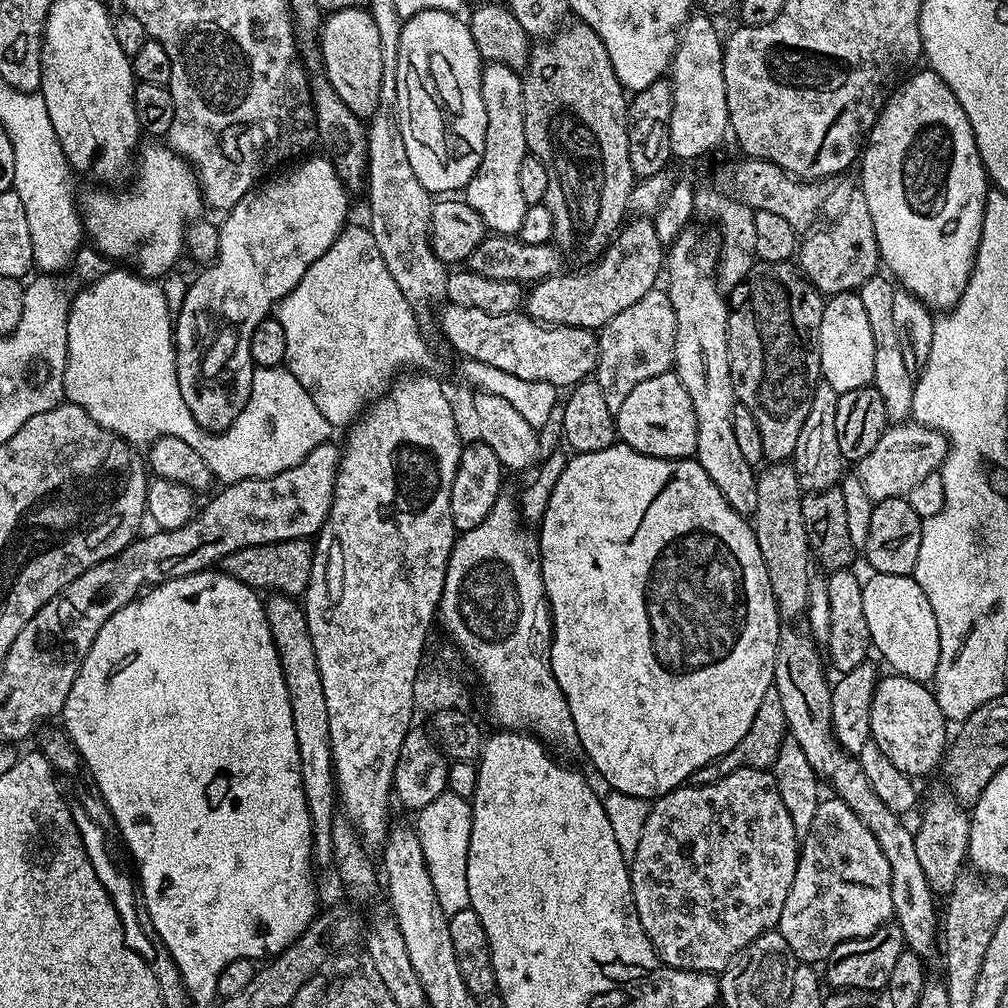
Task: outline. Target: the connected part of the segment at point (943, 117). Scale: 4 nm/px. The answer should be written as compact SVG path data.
M913 71L907 79L897 84L896 89L884 103L884 109L880 111L880 116L877 118L872 131L868 133L866 143L862 148L862 159L858 164L858 169L860 168L858 184L864 190L866 206L870 206L870 218L874 222L874 234L878 238L878 250L883 267L889 268L887 271L895 277L903 291L917 296L920 301L928 305L929 309L947 310L956 306L968 285L968 279L976 261L976 251L982 238L983 209L986 206L986 198L990 191L990 181L988 171L984 168L980 151L976 145L976 135L972 129L972 123L970 118L966 118L966 110L962 110L962 106L958 106L958 98L954 98L954 90L950 90L950 86L946 86L946 82L942 82L942 78L938 78L936 72L920 71Z

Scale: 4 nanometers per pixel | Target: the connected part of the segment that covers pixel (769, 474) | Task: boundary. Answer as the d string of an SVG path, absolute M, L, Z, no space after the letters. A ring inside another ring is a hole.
M788 462L769 463L757 475L756 489L758 506L752 511L750 523L758 538L758 550L762 550L762 562L766 562L766 574L770 578L770 590L776 599L776 609L785 621L792 622L795 616L803 617L808 606L811 576L808 566L811 566L812 560L808 531L802 518L805 493L798 482L795 467Z

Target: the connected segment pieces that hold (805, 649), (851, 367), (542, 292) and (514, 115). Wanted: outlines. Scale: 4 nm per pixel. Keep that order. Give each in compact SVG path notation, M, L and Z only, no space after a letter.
M788 626L780 633L780 645L776 651L774 666L774 686L778 690L778 698L782 698L782 710L786 710L786 722L789 733L802 746L810 766L814 766L817 777L821 781L832 783L835 795L864 822L878 844L882 846L882 854L890 862L892 874L892 907L895 923L899 924L904 943L919 956L931 957L932 951L938 948L938 906L936 908L934 893L926 882L926 874L922 874L922 865L918 862L918 853L914 851L914 832L903 824L901 817L890 806L882 803L882 798L874 794L870 781L860 768L860 761L855 755L841 748L832 733L832 684L824 677L824 664L820 661L822 652L817 641L807 631Z
M851 292L827 297L820 327L820 375L836 393L869 387L874 374L874 333L868 329L862 298Z
M637 217L627 221L611 237L610 243L600 253L593 268L585 272L572 272L559 276L548 276L535 281L527 289L523 311L544 325L582 327L593 330L603 328L610 318L622 314L634 306L634 302L657 287L666 262L666 248L658 240L652 220L649 217Z
M484 64L482 70L482 102L486 114L486 142L482 162L462 190L466 201L482 218L489 233L516 236L526 215L528 203L522 198L519 171L522 158L530 155L526 142L526 114L524 113L524 81L517 69L505 64Z

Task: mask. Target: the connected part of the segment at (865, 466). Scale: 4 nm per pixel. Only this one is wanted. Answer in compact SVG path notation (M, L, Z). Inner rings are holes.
M896 422L885 430L882 438L878 438L878 446L874 446L874 450L870 450L870 454L866 454L866 458L862 458L855 465L854 475L860 479L862 486L866 486L866 494L870 494L874 502L889 500L895 496L907 497L908 492L914 490L918 482L922 482L922 478L933 475L939 469L947 453L948 437L944 433L928 428L924 424Z

